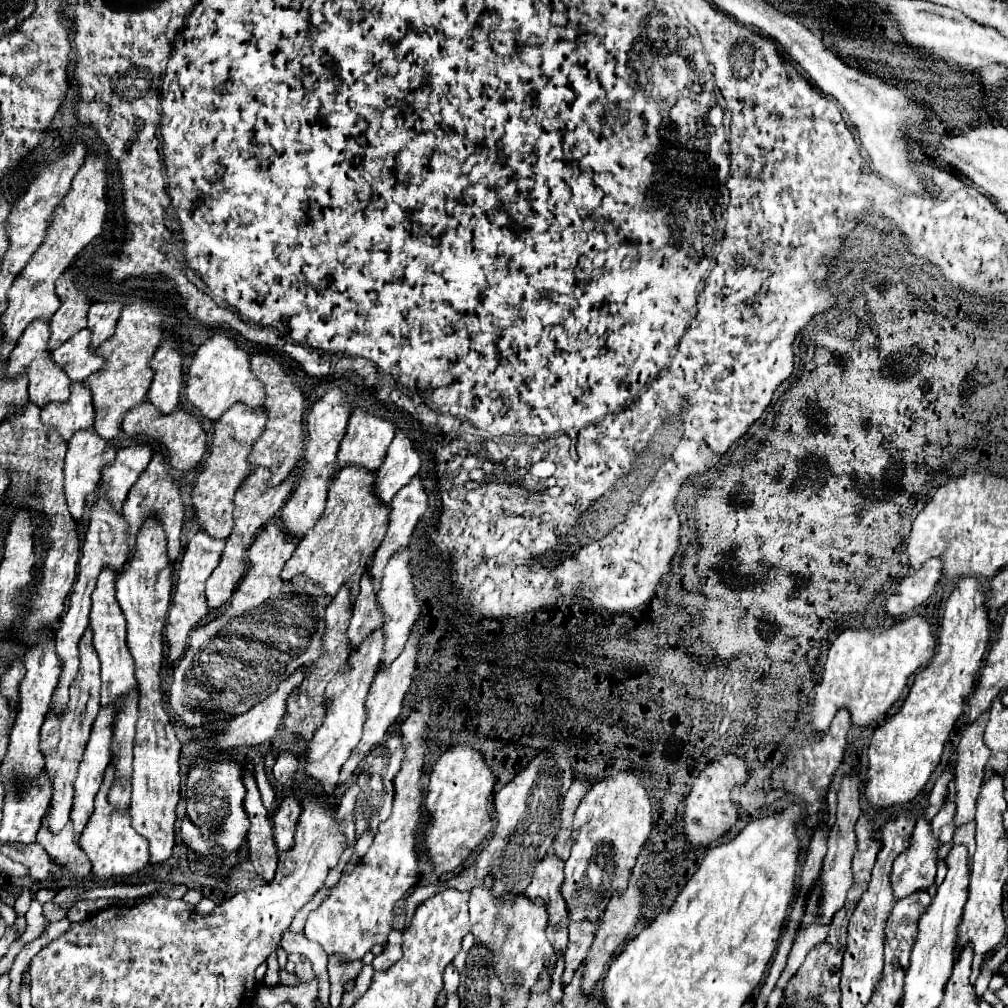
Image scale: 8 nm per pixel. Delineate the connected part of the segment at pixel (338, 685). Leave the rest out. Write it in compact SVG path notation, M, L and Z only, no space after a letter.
M378 627L352 653L348 673L340 673L340 677L336 677L336 681L332 681L332 685L328 685L328 697L332 697L332 705L328 707L328 717L322 721L320 729L316 729L316 733L310 741L308 763L306 763L306 773L318 781L318 787L326 795L334 793L340 769L348 761L352 749L358 745L358 741L362 737L364 723L368 717L366 699L368 699L368 693L372 687L372 681L376 677L382 651L384 651L384 629Z

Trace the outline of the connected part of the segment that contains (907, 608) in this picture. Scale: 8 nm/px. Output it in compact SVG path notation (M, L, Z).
M928 559L918 571L906 575L900 581L898 591L886 601L886 611L894 617L910 613L914 607L918 607L932 595L940 577L942 577L942 559Z

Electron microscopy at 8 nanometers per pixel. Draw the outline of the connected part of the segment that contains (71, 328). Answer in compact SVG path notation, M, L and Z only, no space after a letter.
M66 271L64 275L56 283L56 293L62 301L62 307L52 315L52 321L50 321L52 335L50 335L48 349L52 349L52 351L56 347L60 347L76 331L86 327L88 309L92 305L90 299L74 285L74 273Z

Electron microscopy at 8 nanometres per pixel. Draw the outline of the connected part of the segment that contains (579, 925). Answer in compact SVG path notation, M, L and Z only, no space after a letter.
M598 917L596 921L582 919L582 921L576 921L576 923L570 923L570 925L568 925L570 943L568 943L566 951L564 951L564 957L566 957L566 969L564 969L564 975L562 975L564 985L568 985L568 983L572 981L572 975L574 975L574 971L576 971L576 967L578 967L578 965L584 961L584 957L588 955L600 923L602 923L602 917Z

